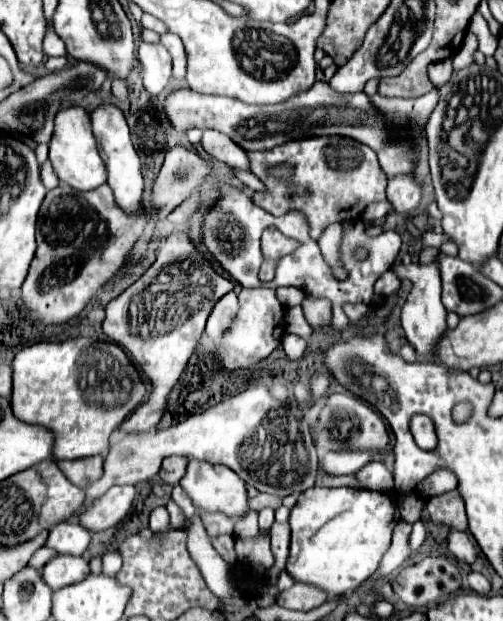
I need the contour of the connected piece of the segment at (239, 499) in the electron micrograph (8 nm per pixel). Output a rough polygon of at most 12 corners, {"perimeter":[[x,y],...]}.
{"perimeter":[[187,458],[179,484],[197,508],[243,516],[245,482]]}

